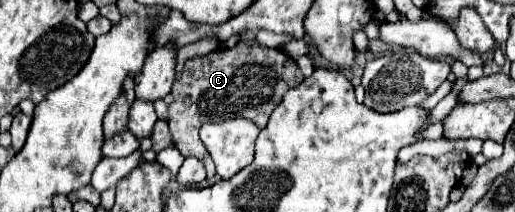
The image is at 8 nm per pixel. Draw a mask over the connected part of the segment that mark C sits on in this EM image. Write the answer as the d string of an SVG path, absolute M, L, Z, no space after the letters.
M255 41L237 43L231 49L215 49L203 57L189 59L183 65L181 79L177 79L171 89L173 103L169 105L167 123L175 147L183 157L197 157L205 165L209 179L215 177L215 165L207 153L207 147L199 139L199 127L203 123L243 117L263 129L285 91L301 81L303 73L299 71L295 59L287 57L279 49L263 49Z

